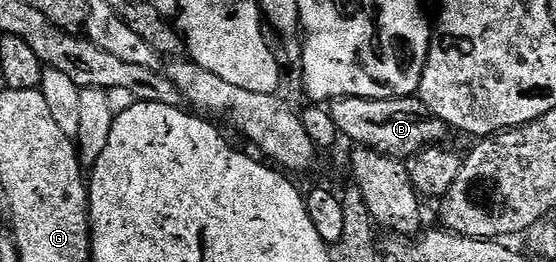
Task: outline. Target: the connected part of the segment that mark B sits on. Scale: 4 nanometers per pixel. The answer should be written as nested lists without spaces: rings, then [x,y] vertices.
[[[342,96],[339,100],[330,101],[329,111],[340,137],[347,139],[348,136],[352,145],[373,148],[400,158],[417,154],[417,150],[431,144],[446,141],[449,134],[449,127],[444,120],[430,112],[422,100],[410,96],[396,100]]]

